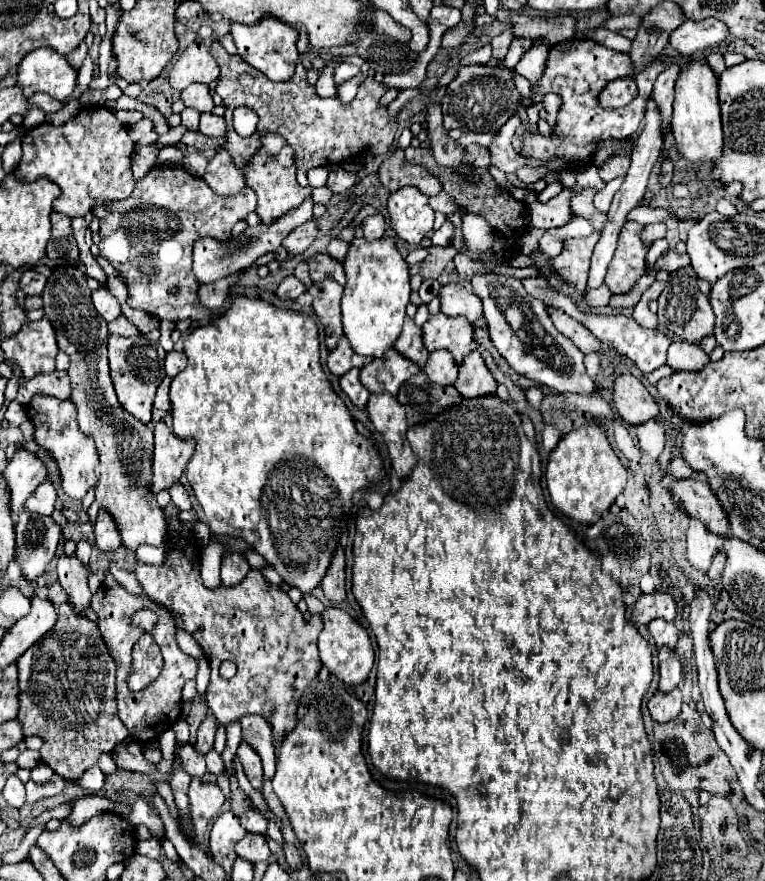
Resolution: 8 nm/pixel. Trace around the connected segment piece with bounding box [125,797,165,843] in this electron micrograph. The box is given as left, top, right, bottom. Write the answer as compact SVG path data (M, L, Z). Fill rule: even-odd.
M139 797L135 801L135 805L131 807L131 813L125 817L129 821L129 825L133 827L139 827L139 825L145 825L151 835L155 835L157 841L165 841L165 827L163 827L163 821L159 817L159 813L153 811L153 807L149 805L149 801L145 797Z

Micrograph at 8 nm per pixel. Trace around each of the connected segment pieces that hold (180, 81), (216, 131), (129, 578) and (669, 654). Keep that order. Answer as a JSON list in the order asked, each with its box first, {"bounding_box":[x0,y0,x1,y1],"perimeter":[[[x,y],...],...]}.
[{"bounding_box":[169,41,219,91],"perimeter":[[[195,41],[185,49],[179,61],[173,65],[169,73],[169,85],[175,91],[183,91],[191,83],[213,83],[219,77],[219,67],[211,57],[205,43]]]},{"bounding_box":[199,113,225,137],"perimeter":[[[203,113],[199,123],[199,133],[207,137],[223,137],[225,135],[225,119],[213,113]]]},{"bounding_box":[111,565,145,597],"perimeter":[[[111,565],[111,573],[113,577],[135,597],[145,597],[145,593],[141,593],[141,585],[137,585],[137,577],[133,577],[133,573],[127,573],[115,565]]]},{"bounding_box":[659,647,683,693],"perimeter":[[[661,647],[659,649],[659,691],[663,693],[669,693],[673,691],[673,687],[677,687],[683,679],[683,669],[681,669],[681,663],[675,655],[673,649],[669,647]]]}]

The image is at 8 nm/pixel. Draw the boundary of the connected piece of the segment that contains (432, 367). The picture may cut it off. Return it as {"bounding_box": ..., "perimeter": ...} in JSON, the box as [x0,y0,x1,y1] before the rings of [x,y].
{"bounding_box":[423,349,459,387],"perimeter":[[[439,349],[433,355],[429,355],[429,361],[427,361],[423,371],[427,373],[429,381],[433,381],[435,385],[447,387],[447,385],[453,385],[457,381],[459,369],[457,369],[451,353],[445,349]]]}

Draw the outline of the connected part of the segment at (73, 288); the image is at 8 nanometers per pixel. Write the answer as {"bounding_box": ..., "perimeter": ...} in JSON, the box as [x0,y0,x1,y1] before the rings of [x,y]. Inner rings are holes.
{"bounding_box":[43,267,165,551],"perimeter":[[[57,267],[43,291],[43,311],[57,333],[59,349],[71,359],[71,401],[77,407],[79,429],[93,437],[99,461],[101,477],[95,487],[97,503],[105,509],[121,535],[121,543],[127,551],[135,551],[139,545],[161,545],[165,541],[165,515],[155,495],[149,491],[153,477],[153,425],[137,421],[117,401],[107,361],[107,321],[95,311],[91,303],[91,291],[87,279],[79,267]]]}

